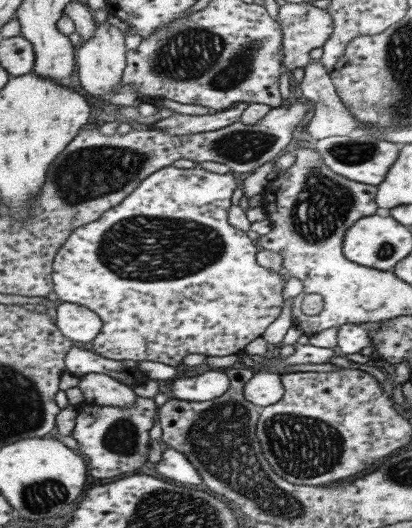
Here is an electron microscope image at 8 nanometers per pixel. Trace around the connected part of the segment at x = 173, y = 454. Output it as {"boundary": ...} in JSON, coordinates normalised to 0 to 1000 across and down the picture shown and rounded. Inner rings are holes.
{"boundary":[[[396,847],[391,871],[379,879],[379,892],[400,905],[464,922],[490,922],[493,902],[447,856],[427,848]]]}

